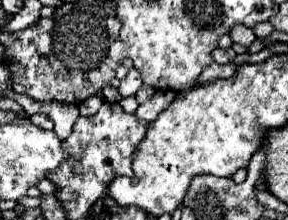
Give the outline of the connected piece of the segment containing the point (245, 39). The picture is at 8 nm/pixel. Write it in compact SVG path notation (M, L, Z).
M234 25L234 29L230 29L230 37L232 37L234 43L244 45L244 47L250 47L250 43L256 41L254 31L248 29L248 27L242 27L242 25Z

